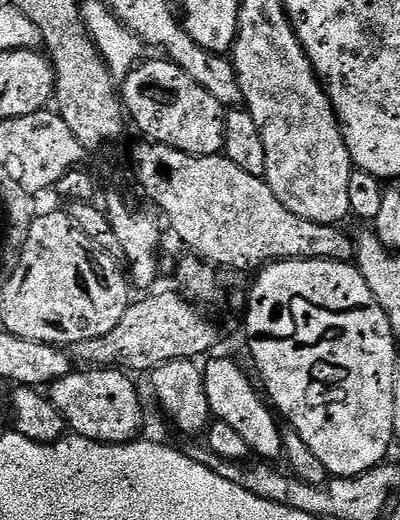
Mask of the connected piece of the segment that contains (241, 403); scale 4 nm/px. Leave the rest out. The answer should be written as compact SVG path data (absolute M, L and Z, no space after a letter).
M227 358L211 360L204 365L203 376L212 417L236 430L245 440L250 453L261 457L258 459L265 462L280 459L284 453L280 423L262 395L259 392L257 394L240 366Z

